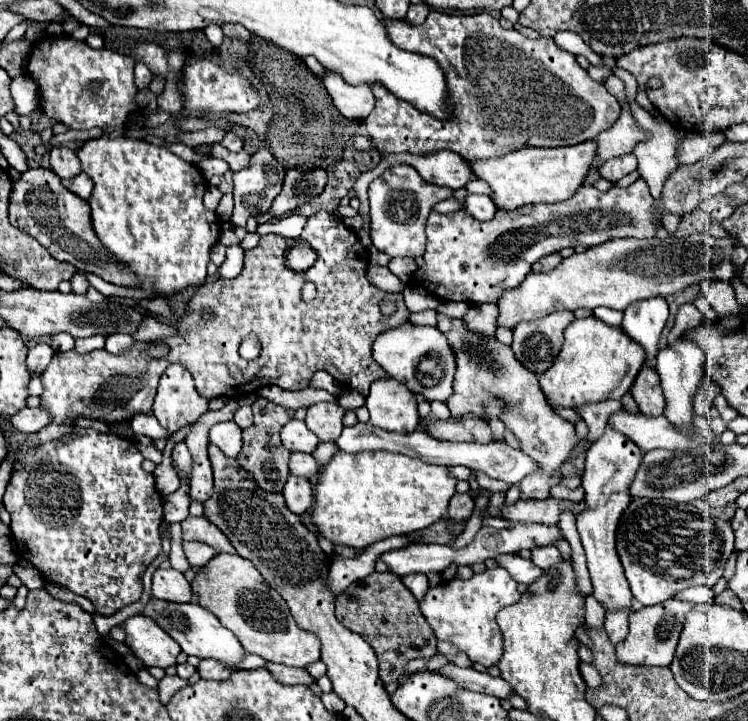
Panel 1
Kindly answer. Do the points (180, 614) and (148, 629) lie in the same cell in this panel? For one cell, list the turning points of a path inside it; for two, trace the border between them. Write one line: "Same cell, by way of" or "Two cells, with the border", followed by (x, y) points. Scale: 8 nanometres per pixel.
Two cells, with the border (140, 614), (154, 619), (155, 623), (163, 631), (166, 631), (179, 643), (182, 651)

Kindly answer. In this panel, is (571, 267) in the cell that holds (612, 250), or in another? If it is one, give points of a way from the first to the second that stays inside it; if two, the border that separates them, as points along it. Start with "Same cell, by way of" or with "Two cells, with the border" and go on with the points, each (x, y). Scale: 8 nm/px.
Same cell, by way of (591, 264)

